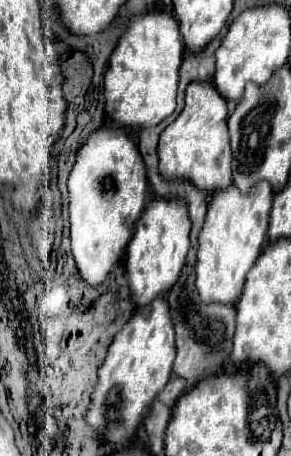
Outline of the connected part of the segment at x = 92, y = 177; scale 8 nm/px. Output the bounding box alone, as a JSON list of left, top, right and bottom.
[67,127,149,285]

